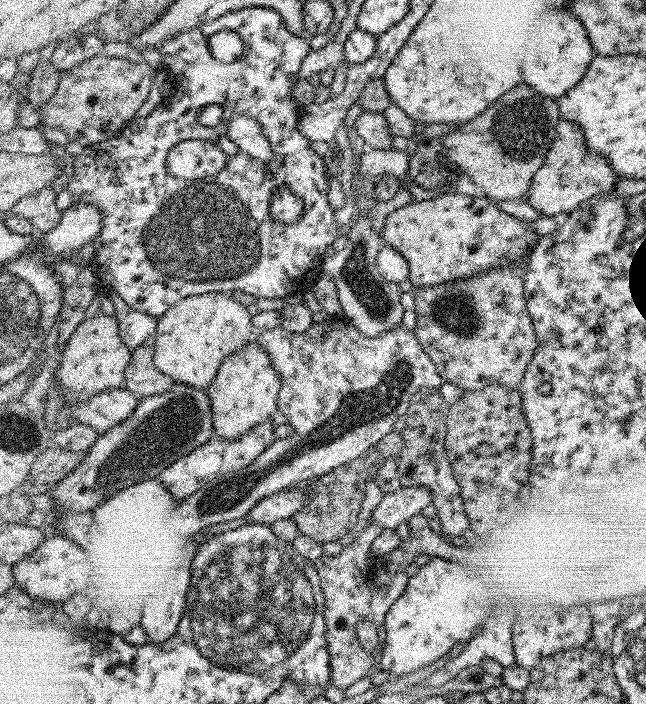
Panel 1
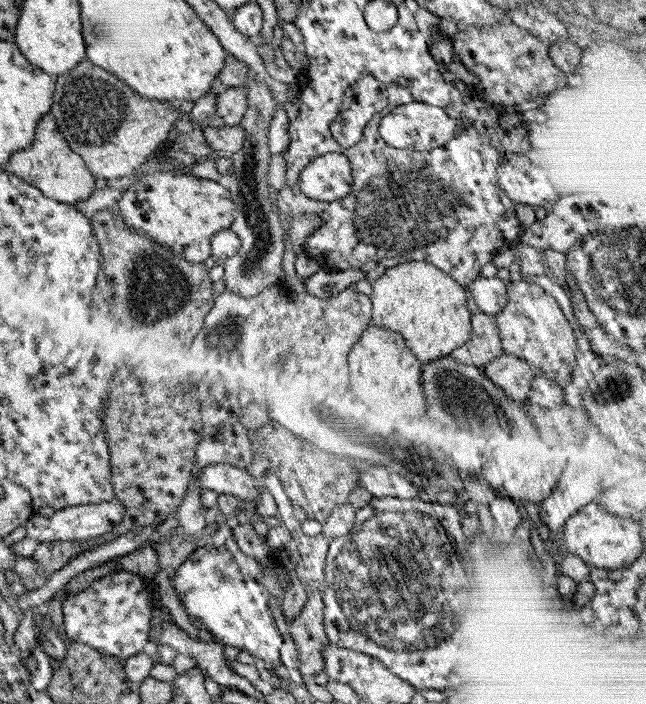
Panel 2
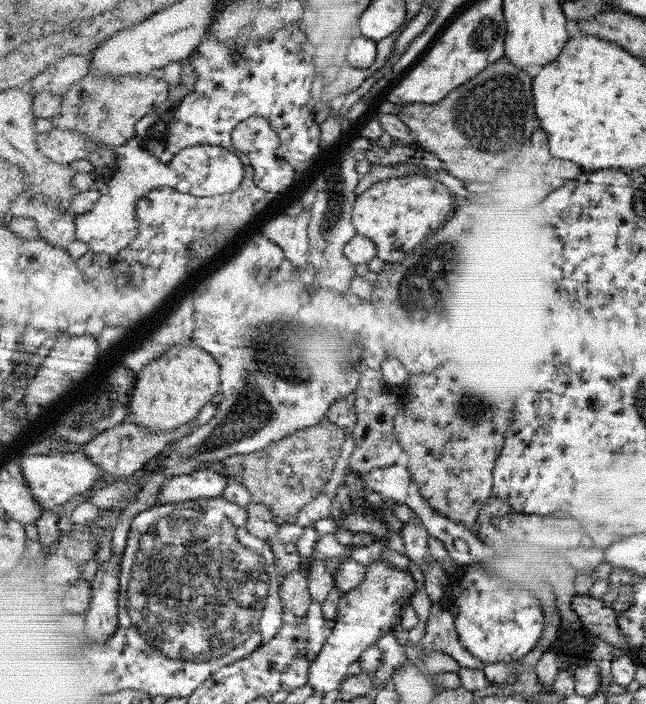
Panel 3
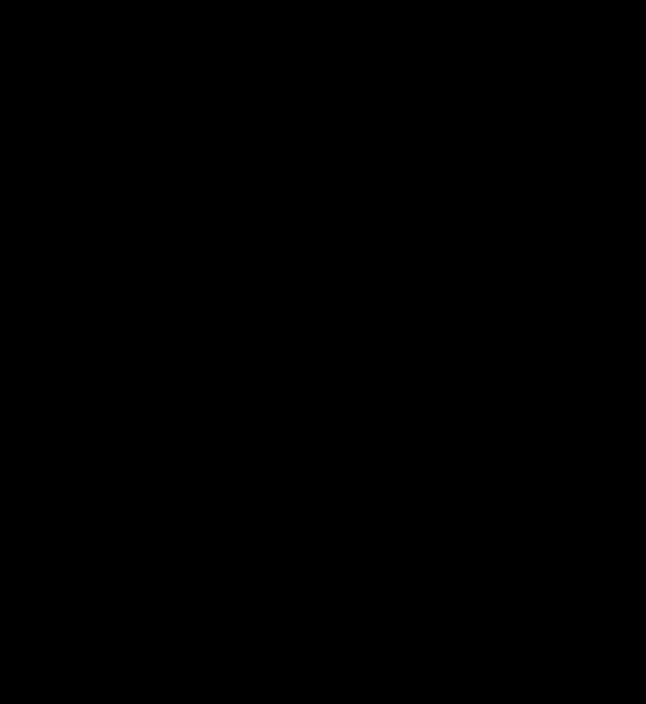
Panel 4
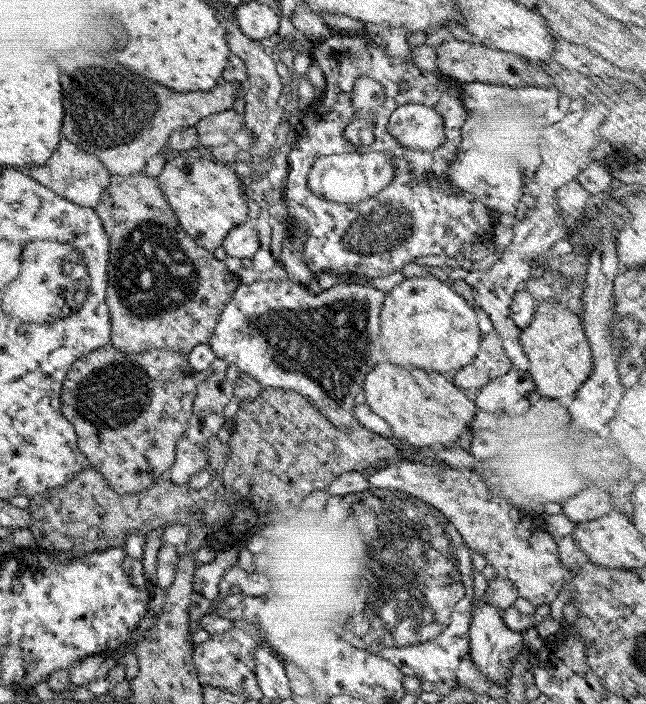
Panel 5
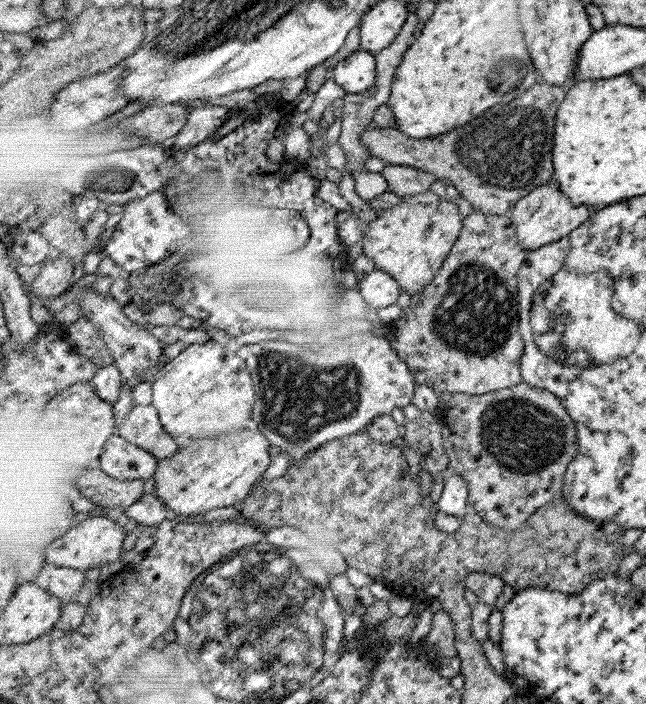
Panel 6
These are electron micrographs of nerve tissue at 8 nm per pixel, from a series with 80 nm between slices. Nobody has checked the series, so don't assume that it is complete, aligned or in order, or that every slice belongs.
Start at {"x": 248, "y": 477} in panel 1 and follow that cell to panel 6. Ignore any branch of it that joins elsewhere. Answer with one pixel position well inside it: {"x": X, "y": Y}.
{"x": 303, "y": 399}

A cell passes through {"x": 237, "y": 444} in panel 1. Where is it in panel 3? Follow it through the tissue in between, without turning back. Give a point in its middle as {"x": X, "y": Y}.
{"x": 125, "y": 450}

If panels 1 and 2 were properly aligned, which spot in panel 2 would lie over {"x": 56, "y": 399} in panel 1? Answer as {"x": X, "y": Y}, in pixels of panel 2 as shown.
{"x": 569, "y": 358}

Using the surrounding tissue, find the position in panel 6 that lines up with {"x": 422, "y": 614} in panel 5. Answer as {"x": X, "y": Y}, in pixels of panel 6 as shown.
{"x": 225, "y": 674}

